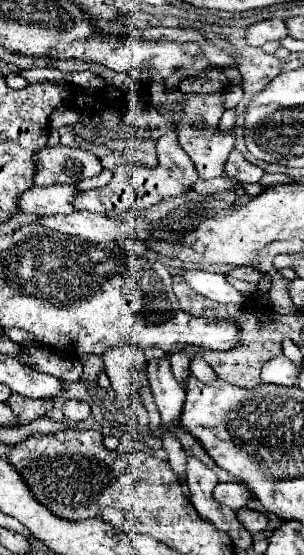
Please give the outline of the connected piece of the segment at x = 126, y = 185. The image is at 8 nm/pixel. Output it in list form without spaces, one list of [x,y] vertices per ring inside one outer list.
[[[160,137],[158,141],[158,165],[156,167],[144,167],[142,163],[120,163],[114,169],[114,177],[106,187],[92,189],[86,193],[78,193],[74,199],[74,211],[92,211],[102,213],[106,217],[114,217],[128,211],[142,211],[148,209],[164,199],[178,197],[194,187],[198,181],[198,173],[194,163],[190,163],[190,157],[180,149],[176,137]]]

